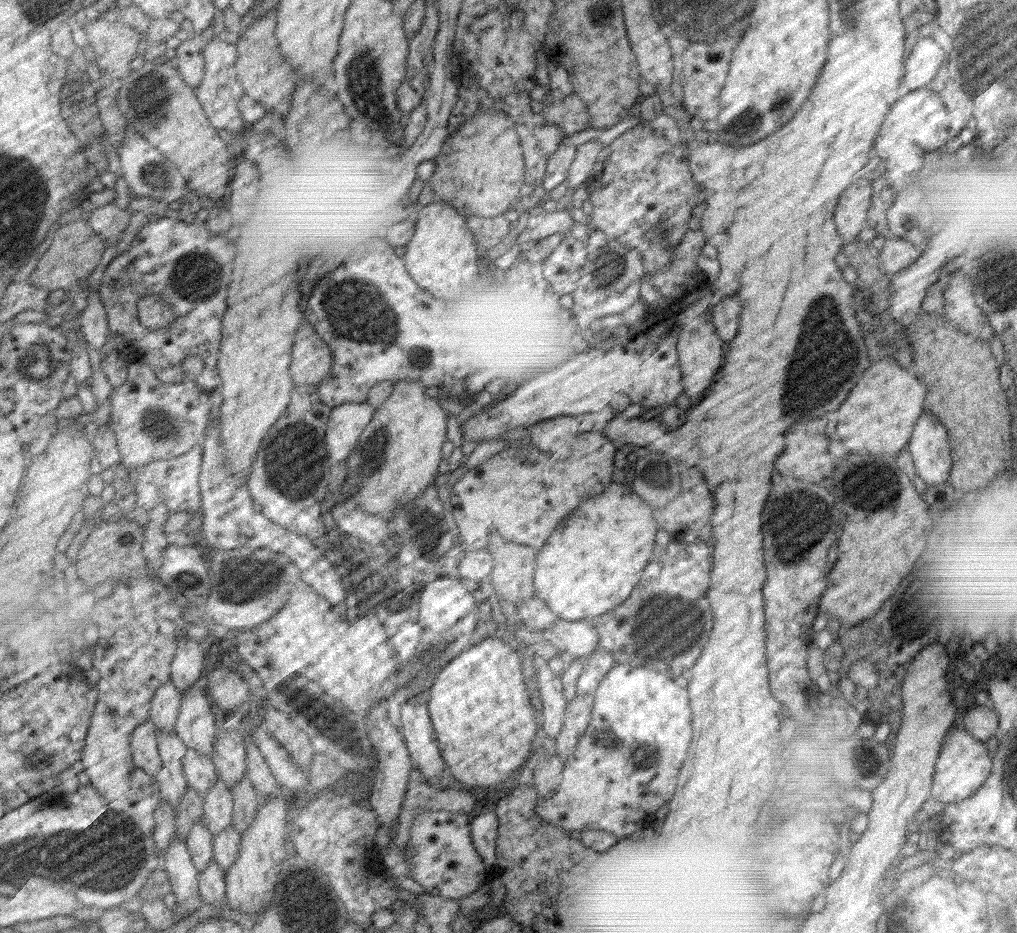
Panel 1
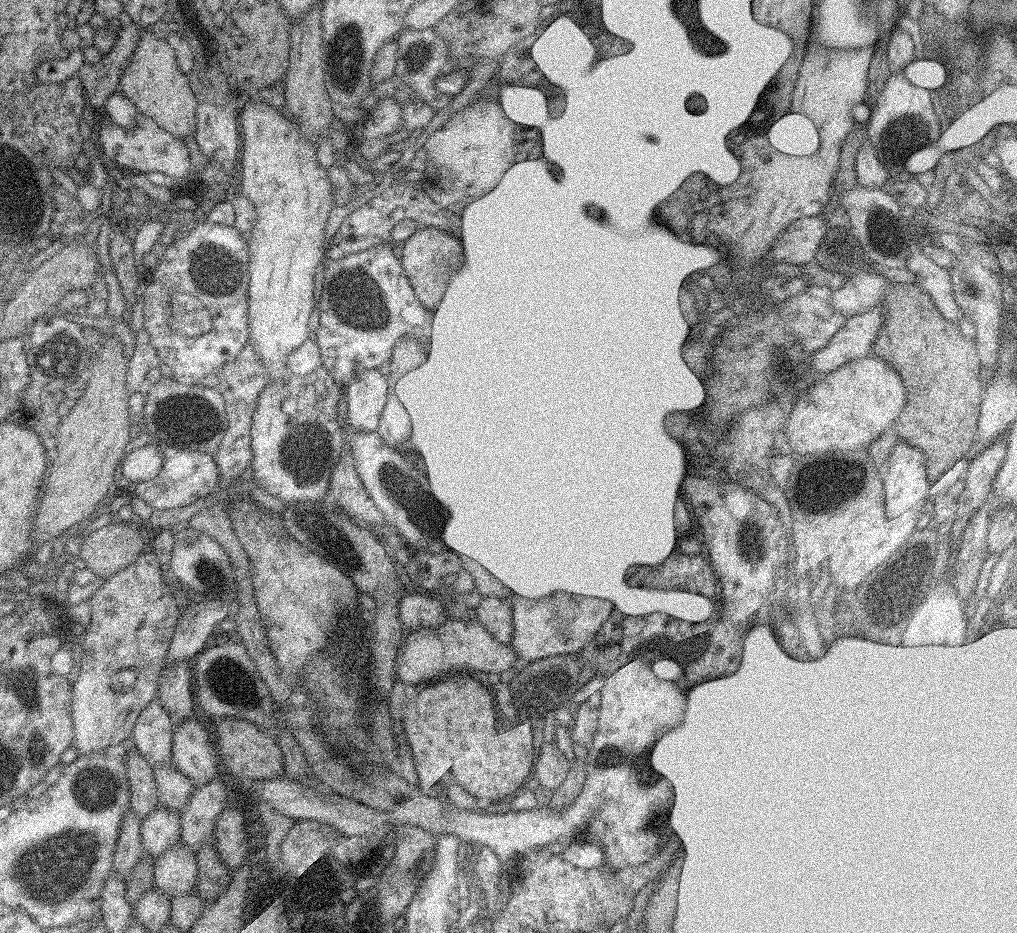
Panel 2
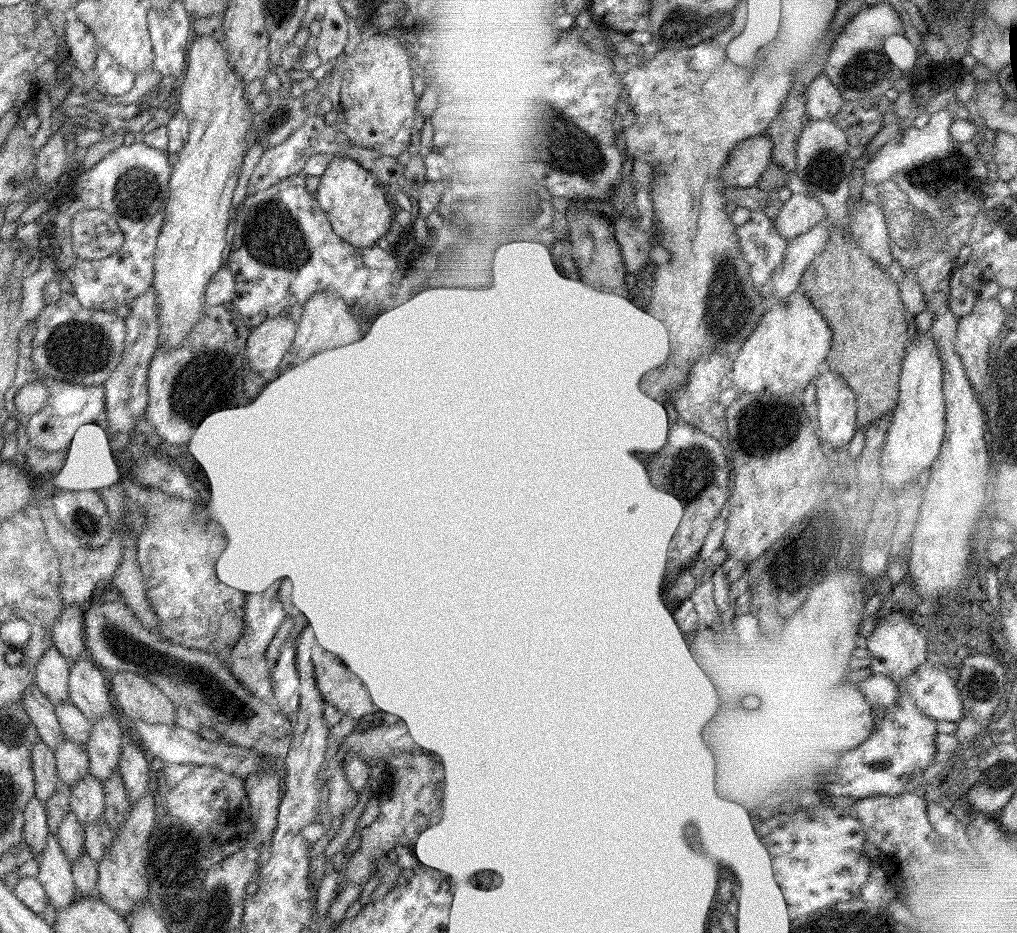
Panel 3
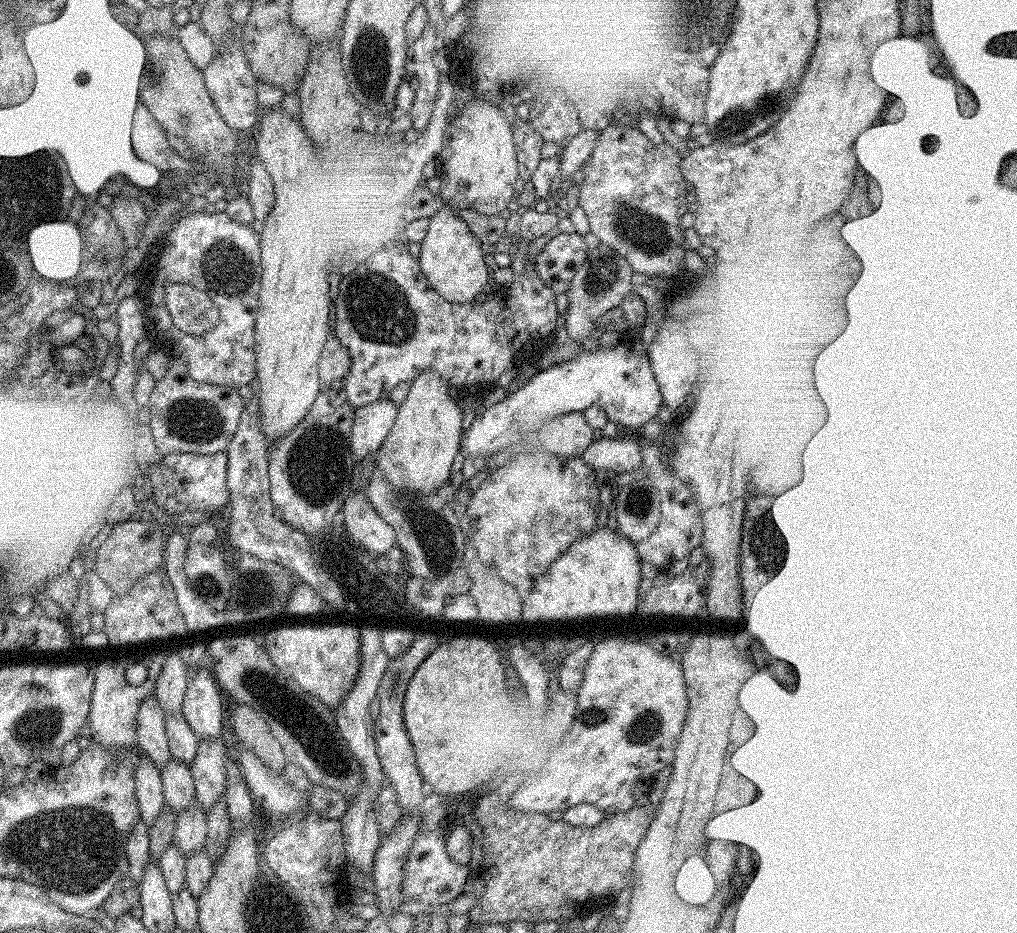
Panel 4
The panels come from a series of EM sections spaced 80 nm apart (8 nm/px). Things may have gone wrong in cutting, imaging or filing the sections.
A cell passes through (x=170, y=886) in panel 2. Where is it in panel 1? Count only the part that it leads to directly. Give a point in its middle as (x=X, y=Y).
(x=218, y=803)

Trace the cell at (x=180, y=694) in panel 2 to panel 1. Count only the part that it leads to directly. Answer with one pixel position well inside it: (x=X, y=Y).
(x=186, y=668)

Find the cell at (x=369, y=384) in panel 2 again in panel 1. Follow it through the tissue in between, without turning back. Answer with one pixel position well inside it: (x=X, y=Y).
(x=345, y=424)

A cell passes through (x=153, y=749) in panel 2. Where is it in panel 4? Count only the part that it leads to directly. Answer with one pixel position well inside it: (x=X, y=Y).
(x=171, y=688)

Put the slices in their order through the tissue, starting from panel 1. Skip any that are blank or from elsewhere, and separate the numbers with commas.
1, 4, 3, 2

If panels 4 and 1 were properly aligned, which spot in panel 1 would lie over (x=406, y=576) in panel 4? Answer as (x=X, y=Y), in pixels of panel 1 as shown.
(x=394, y=559)

